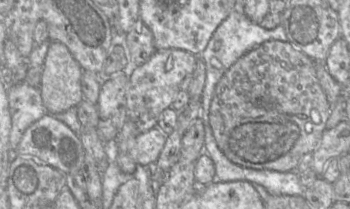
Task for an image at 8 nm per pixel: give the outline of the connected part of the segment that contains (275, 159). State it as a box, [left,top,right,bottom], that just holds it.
[209,40,332,171]

